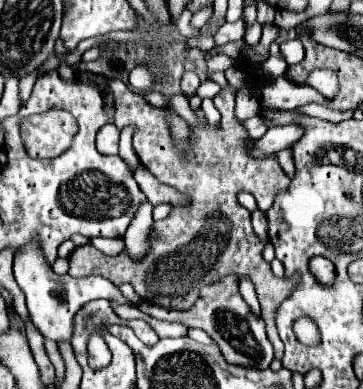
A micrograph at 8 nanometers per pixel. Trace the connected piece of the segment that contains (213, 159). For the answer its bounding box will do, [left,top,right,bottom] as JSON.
[70,68,290,358]

